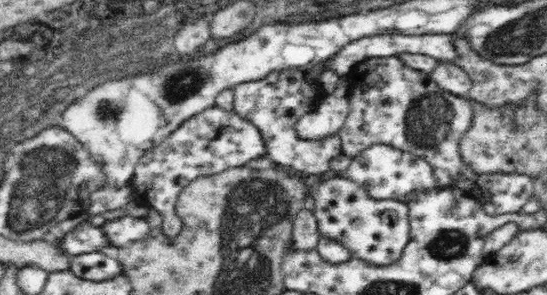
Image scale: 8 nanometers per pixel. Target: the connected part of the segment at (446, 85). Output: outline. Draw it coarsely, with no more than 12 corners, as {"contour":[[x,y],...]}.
{"contour":[[456,63],[429,74],[446,93],[468,97],[472,78]]}

